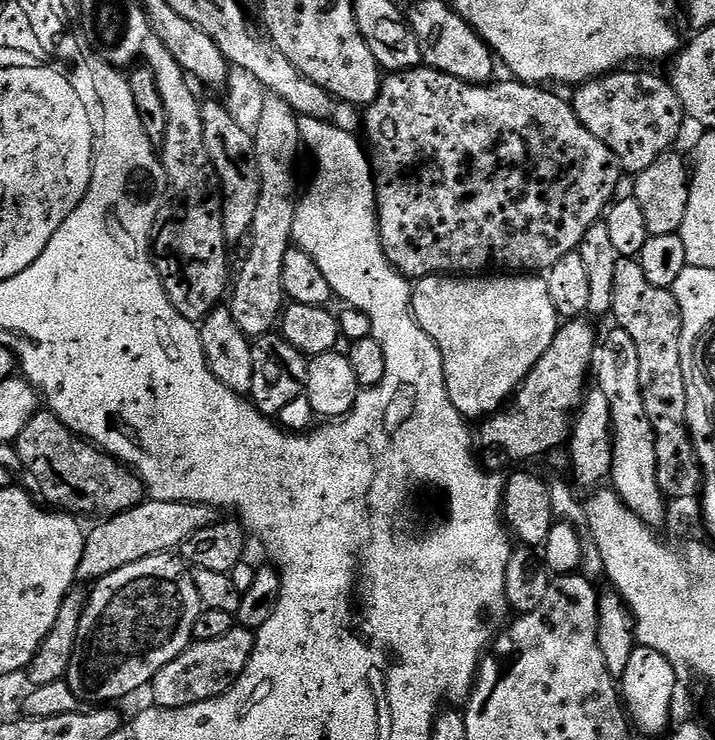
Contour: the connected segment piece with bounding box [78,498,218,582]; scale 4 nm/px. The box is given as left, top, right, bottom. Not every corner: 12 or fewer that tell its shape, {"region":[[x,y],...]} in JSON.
{"region":[[145,499],[85,535],[78,577],[175,553],[208,504]]}

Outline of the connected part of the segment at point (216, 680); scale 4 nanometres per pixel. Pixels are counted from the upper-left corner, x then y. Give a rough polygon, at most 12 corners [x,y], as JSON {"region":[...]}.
{"region":[[255,631],[193,640],[150,685],[158,708],[226,694],[246,670]]}

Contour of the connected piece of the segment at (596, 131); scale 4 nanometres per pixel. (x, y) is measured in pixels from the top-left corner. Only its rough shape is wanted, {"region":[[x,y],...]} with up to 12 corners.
{"region":[[617,70],[570,103],[625,173],[675,145],[686,117],[665,77]]}

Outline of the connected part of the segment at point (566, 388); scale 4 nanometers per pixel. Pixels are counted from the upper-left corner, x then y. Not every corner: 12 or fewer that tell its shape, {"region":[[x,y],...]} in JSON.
{"region":[[561,323],[478,436],[512,460],[562,449],[598,336]]}

